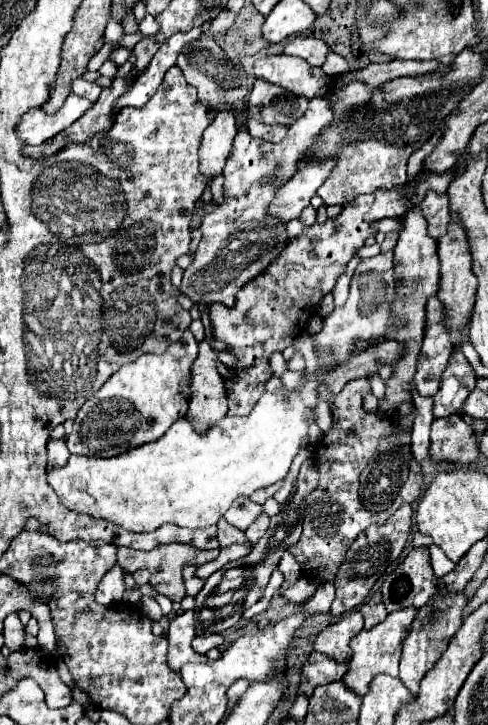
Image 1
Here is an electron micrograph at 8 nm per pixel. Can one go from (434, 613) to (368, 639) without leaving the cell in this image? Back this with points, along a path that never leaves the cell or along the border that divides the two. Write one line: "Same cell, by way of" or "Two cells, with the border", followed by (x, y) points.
Two cells, with the border (398, 677), (403, 644), (404, 641), (409, 637), (412, 623), (415, 621), (415, 618), (418, 614), (418, 609)

